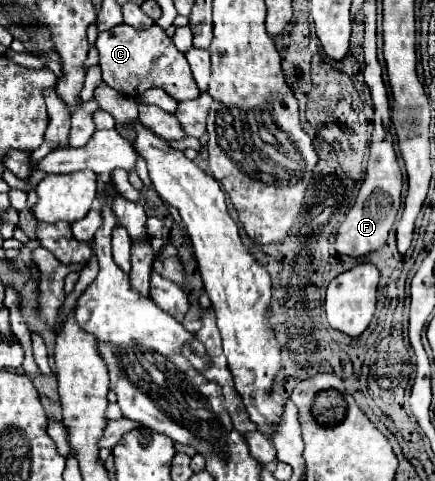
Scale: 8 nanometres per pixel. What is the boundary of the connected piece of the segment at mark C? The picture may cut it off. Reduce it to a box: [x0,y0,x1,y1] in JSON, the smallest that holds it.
[95,24,199,102]

